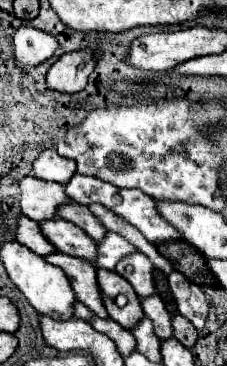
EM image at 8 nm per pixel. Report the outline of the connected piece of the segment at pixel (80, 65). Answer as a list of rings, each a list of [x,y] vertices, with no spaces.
[[[70,52],[64,54],[62,58],[58,58],[48,74],[46,74],[46,86],[48,90],[54,92],[64,92],[64,94],[72,94],[72,92],[80,92],[84,90],[88,76],[92,72],[92,58],[86,52]]]

